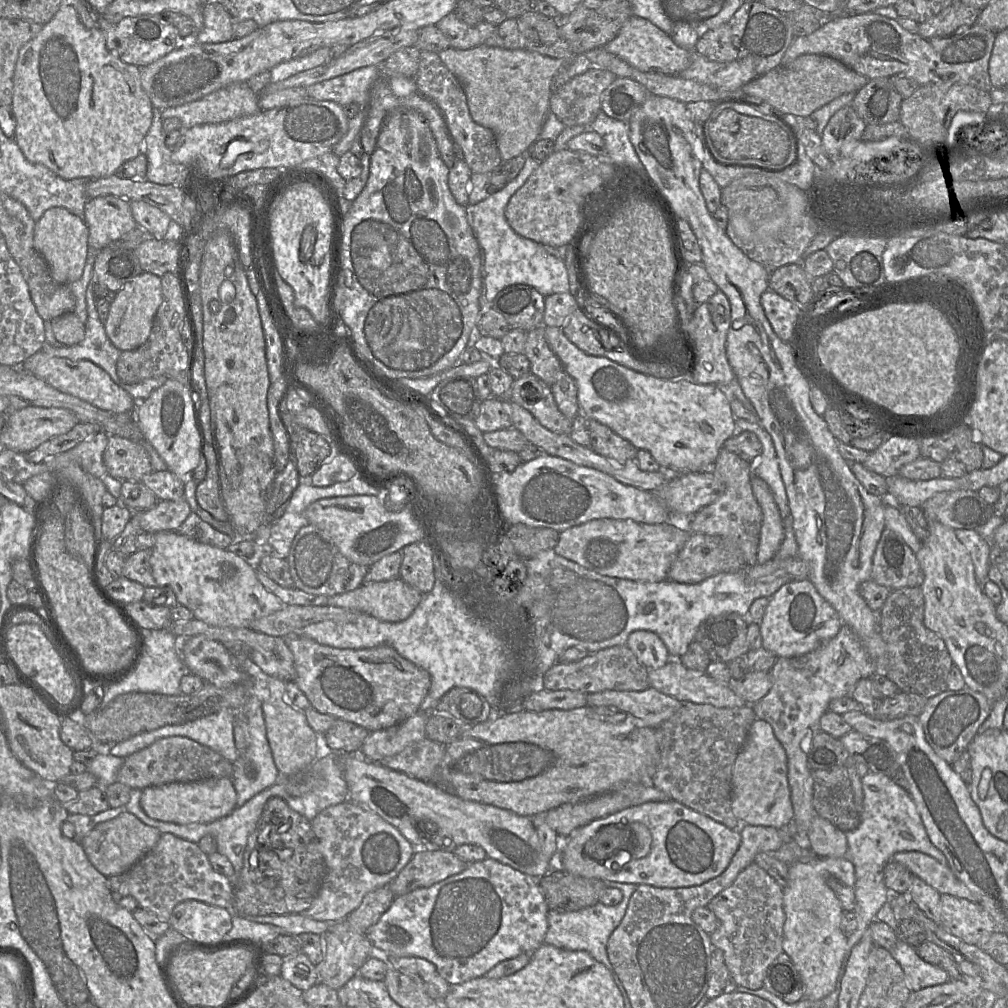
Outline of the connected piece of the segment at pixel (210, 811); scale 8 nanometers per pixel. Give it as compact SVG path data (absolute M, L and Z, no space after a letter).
M221 777L199 782L173 782L142 789L140 804L152 819L177 824L211 823L236 808L237 794L231 778Z

